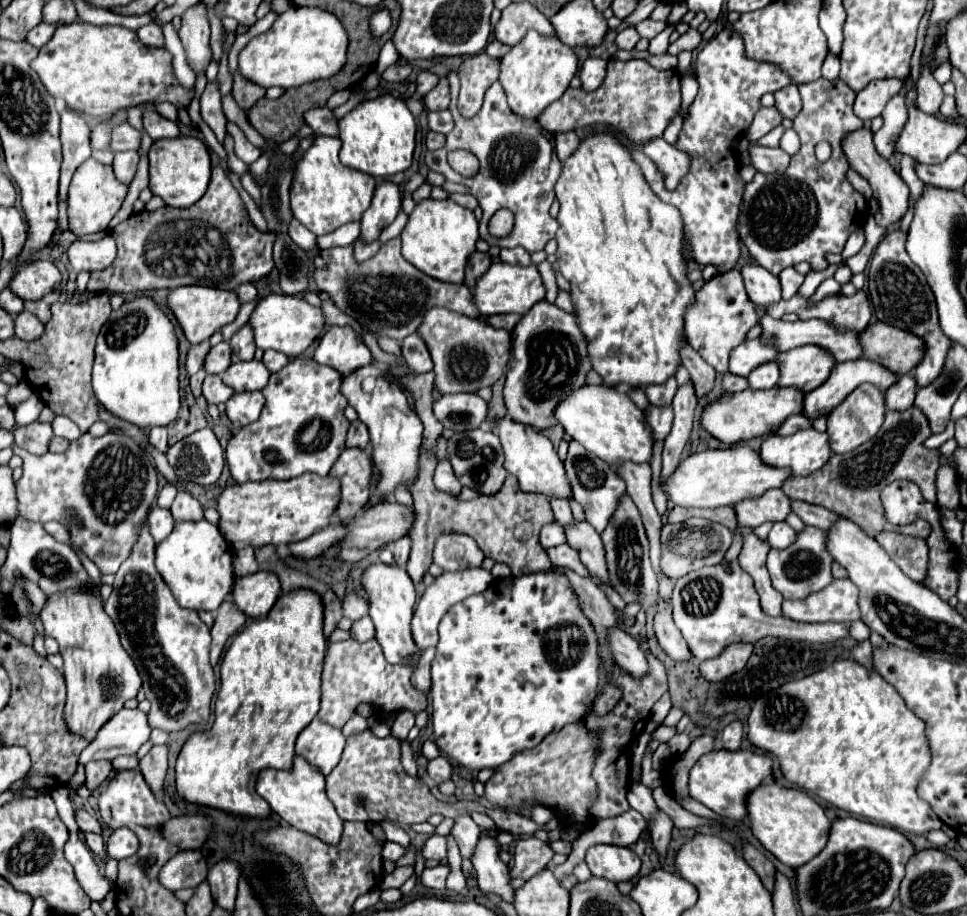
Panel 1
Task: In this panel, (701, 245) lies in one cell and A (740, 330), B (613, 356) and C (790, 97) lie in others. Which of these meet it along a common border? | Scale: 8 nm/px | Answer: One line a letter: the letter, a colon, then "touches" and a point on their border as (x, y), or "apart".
A: touches (726, 271)
B: touches (661, 199)
C: touches (783, 87)

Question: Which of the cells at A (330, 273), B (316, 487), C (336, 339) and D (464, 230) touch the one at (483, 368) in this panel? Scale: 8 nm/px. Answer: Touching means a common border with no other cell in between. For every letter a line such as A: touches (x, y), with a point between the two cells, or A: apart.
A: touches (447, 309)
B: apart
C: apart
D: apart

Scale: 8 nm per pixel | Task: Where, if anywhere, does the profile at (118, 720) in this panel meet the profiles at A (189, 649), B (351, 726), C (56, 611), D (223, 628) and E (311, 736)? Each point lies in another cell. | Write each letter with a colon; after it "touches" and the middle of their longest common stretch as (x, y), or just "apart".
A: touches (148, 721)
B: apart
C: touches (105, 723)
D: apart
E: apart

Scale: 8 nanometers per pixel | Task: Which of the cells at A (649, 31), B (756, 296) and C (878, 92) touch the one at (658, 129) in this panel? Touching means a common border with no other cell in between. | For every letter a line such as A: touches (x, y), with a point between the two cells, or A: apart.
A: apart
B: apart
C: apart

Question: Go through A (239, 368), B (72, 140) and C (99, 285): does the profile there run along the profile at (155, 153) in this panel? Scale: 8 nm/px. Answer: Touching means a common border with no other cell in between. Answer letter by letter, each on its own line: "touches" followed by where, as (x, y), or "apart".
A: apart
B: apart
C: touches (198, 199)

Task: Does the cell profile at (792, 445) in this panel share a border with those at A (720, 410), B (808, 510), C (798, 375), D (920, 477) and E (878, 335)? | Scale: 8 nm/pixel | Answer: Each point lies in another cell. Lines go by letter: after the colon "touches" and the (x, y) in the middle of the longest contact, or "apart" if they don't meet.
A: touches (769, 434)
B: apart
C: apart
D: touches (813, 471)
E: apart

